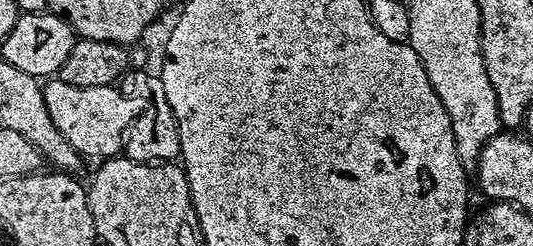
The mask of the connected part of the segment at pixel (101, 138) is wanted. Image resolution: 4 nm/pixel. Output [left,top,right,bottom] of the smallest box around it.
[43,78,142,158]

